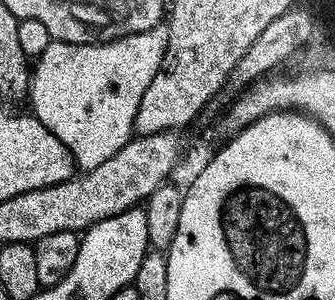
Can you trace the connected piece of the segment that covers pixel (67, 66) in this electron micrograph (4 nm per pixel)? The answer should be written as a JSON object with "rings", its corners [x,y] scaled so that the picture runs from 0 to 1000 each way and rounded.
{"rings":[[[469,87],[451,103],[397,110],[358,130],[337,130],[325,143],[179,143],[173,137],[155,137],[146,163],[134,163],[134,177],[110,187],[110,207],[99,223],[96,277],[87,307],[87,333],[93,330],[90,367],[200,487],[206,510],[224,530],[227,560],[245,563],[248,570],[290,563],[290,550],[301,550],[301,537],[325,537],[325,523],[337,523],[337,510],[361,500],[397,460],[403,393],[409,390],[412,353],[421,350],[421,323],[430,320],[433,303],[445,293],[445,277],[457,270],[460,250],[472,243],[472,230],[484,217],[487,180],[496,170],[496,143],[496,100],[484,87]]]}

